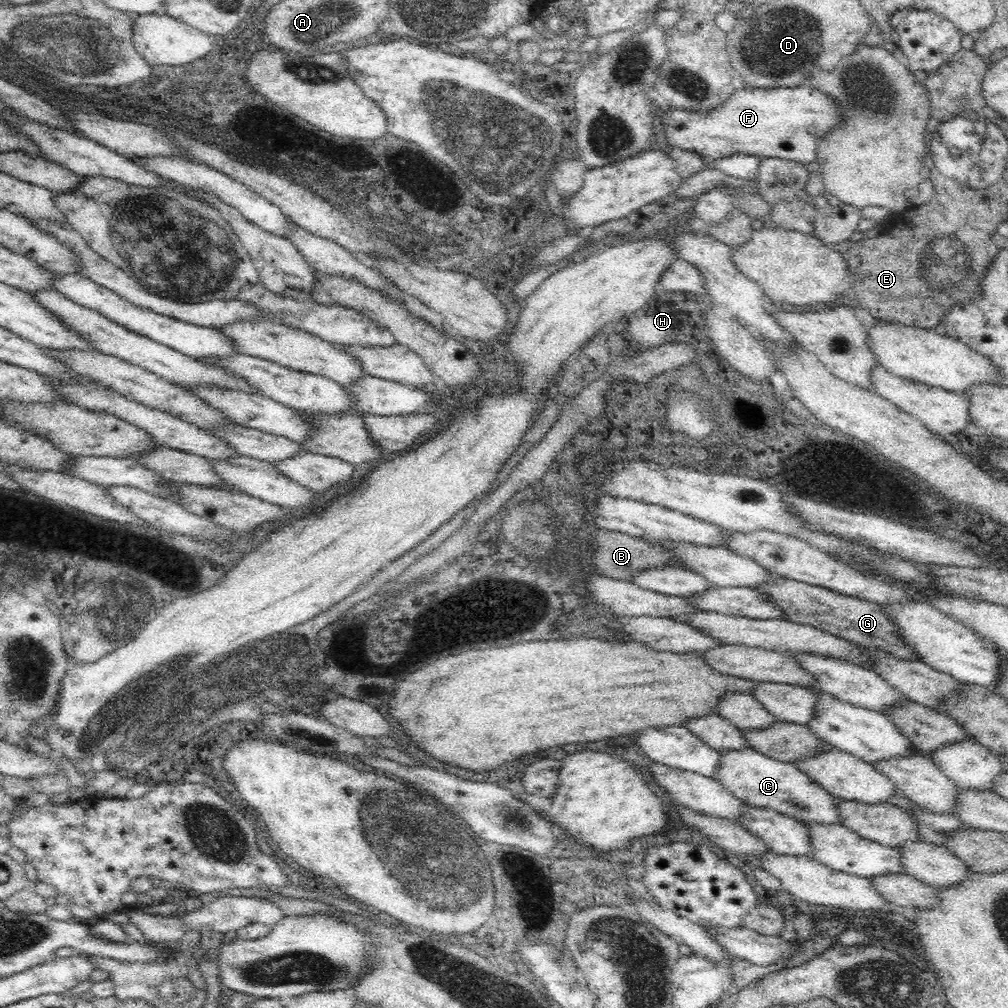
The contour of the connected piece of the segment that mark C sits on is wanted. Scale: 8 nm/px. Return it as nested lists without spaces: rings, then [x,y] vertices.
[[[752,748],[726,750],[722,751],[720,768],[714,778],[750,807],[768,808],[804,824],[814,821],[820,825],[843,825],[838,809],[840,800],[826,793],[822,786],[800,771],[794,763],[769,758]]]

